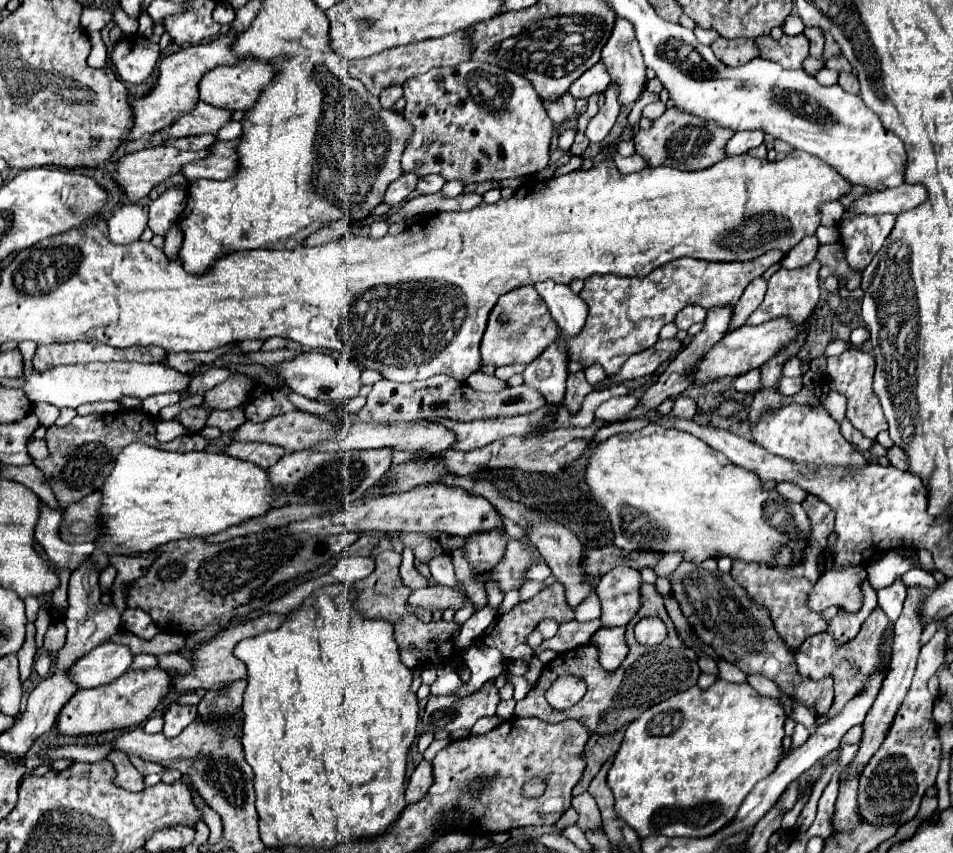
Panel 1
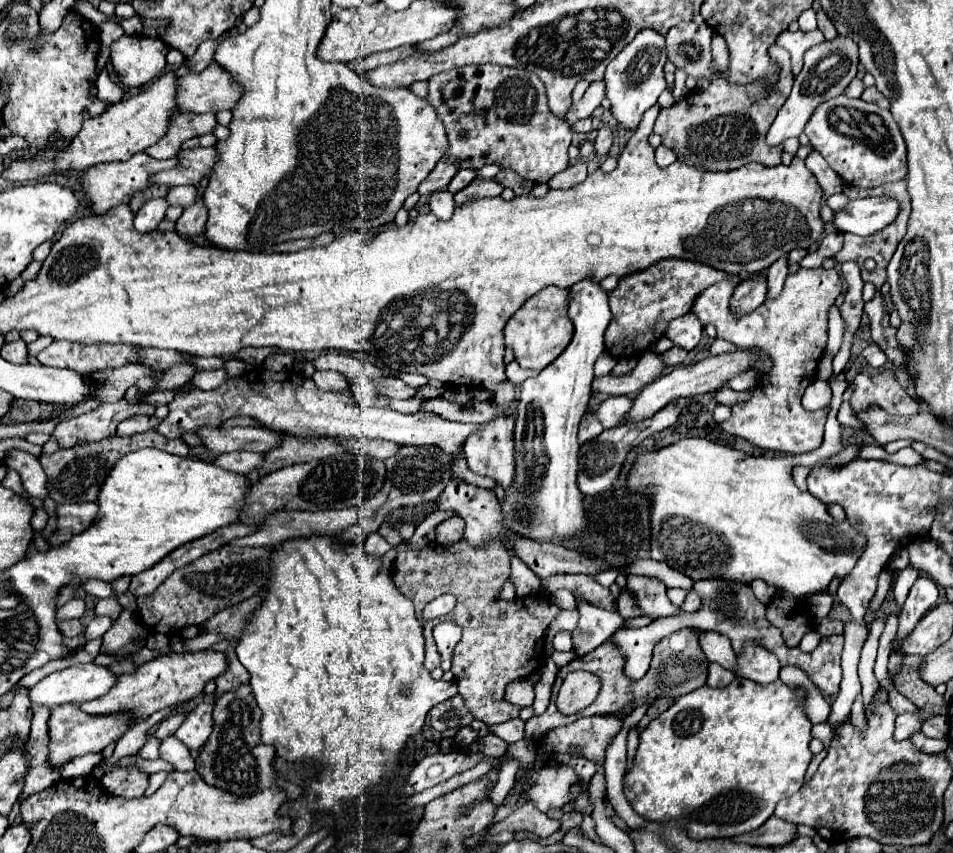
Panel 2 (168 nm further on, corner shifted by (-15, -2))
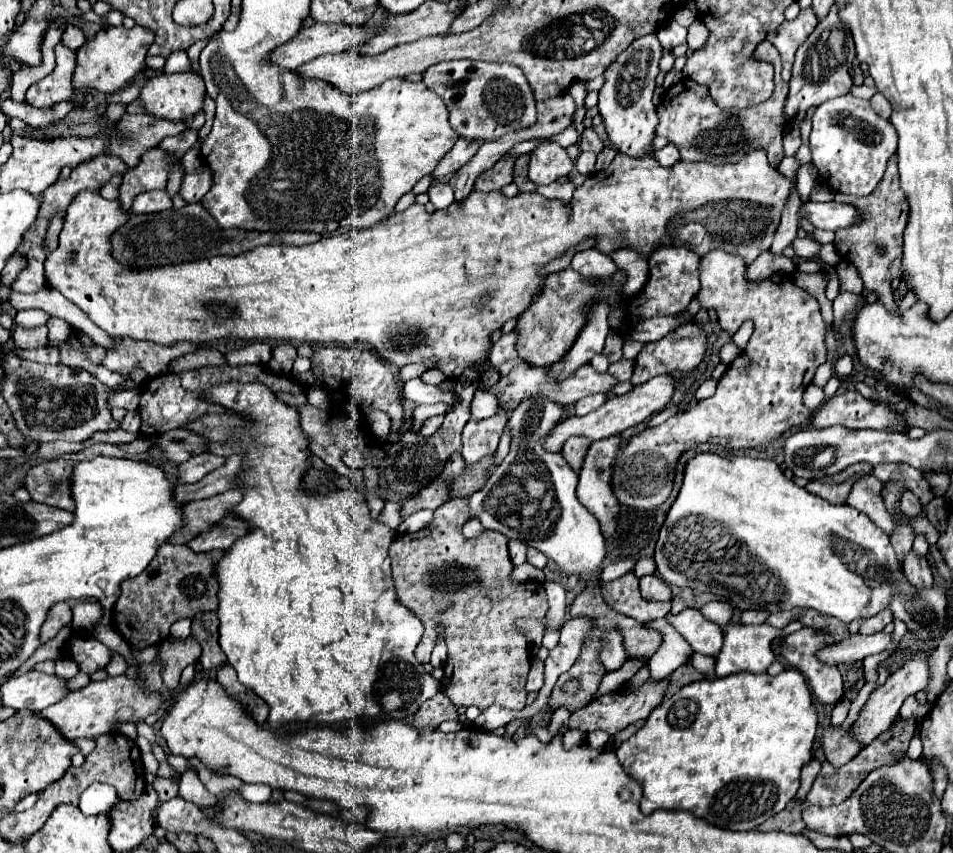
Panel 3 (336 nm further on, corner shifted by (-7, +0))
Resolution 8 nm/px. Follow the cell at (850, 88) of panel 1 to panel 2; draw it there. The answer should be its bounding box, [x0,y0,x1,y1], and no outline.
[861,87,889,107]

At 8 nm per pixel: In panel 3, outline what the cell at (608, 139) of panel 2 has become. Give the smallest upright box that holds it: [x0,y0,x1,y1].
[575,153,595,175]

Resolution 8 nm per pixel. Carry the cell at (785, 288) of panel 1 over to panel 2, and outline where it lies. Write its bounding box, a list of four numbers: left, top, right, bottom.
[693,269,841,455]

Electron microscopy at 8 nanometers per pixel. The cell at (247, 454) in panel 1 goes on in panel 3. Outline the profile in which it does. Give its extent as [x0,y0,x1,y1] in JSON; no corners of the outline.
[177,453,225,483]

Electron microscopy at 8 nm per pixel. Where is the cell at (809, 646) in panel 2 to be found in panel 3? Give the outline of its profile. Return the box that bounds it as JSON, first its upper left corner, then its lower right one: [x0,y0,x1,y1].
[715,621,803,677]

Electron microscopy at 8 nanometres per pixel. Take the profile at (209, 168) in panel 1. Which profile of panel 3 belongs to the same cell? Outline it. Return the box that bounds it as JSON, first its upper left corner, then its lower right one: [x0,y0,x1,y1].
[117,149,169,211]

